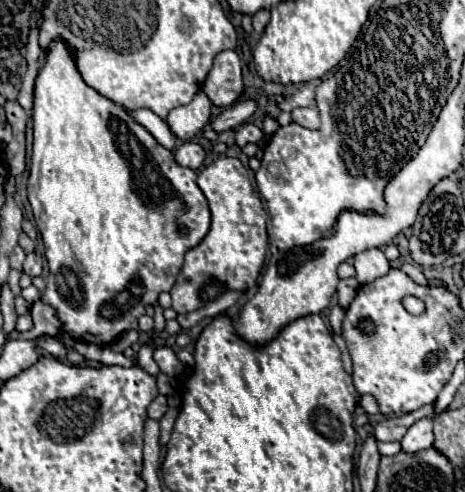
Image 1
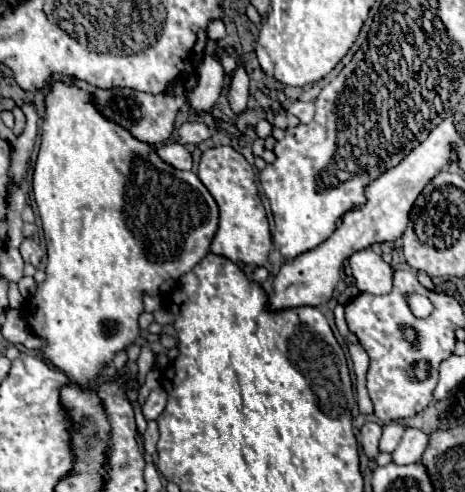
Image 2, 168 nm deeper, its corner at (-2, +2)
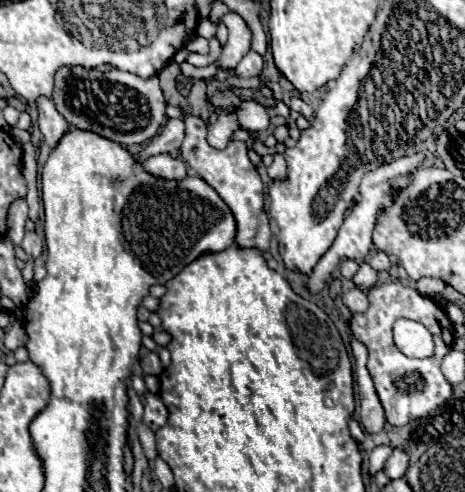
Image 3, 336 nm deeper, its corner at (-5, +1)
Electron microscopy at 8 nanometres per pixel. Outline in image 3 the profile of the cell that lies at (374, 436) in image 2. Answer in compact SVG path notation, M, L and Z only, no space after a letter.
M350 331L350 347L356 359L356 375L358 375L358 389L360 389L360 423L364 425L364 429L368 433L380 433L386 419L384 419L384 409L380 405L380 399L376 395L374 383L370 379L370 373L366 369L366 361L368 361L368 349L364 347L362 341L358 341L354 337L354 333Z

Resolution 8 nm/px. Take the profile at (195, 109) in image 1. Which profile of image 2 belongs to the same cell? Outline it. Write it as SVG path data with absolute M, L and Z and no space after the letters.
M205 56L201 60L201 66L197 66L197 74L199 74L199 84L193 90L193 96L189 102L191 102L191 108L197 114L201 114L201 112L209 112L211 106L221 96L221 90L225 84L225 70L223 66L219 66L219 60Z

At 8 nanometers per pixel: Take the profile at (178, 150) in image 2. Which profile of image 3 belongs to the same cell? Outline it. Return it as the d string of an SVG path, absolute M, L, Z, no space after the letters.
M160 153L160 155L152 155L148 157L142 167L146 171L152 171L152 175L160 175L164 179L184 179L186 177L186 163L180 157L172 157L168 153Z

